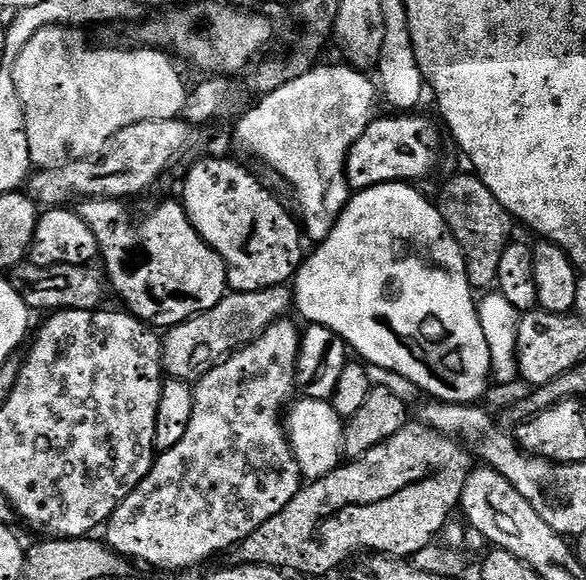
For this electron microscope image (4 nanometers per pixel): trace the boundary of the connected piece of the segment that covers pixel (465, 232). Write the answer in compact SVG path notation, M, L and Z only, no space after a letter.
M470 172L458 174L451 182L444 183L436 197L436 205L451 236L460 244L471 287L478 292L489 291L498 280L500 256L504 256L504 248L512 241L510 233L516 229L514 219L504 204L500 204L500 200L488 192L486 185Z

